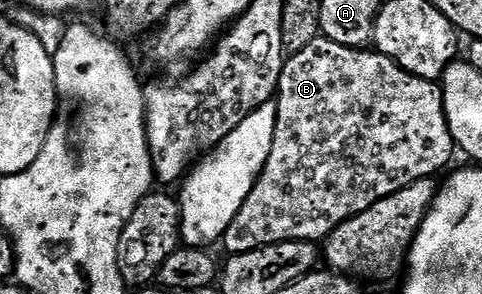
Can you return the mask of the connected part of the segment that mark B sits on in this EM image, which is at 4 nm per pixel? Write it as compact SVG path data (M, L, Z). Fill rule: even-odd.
M324 37L311 41L311 45L307 45L307 49L286 58L285 67L281 70L279 77L275 102L277 104L277 120L267 165L263 165L261 175L255 181L251 193L247 193L247 201L243 201L243 209L239 209L239 213L235 213L235 221L231 221L231 225L227 225L225 230L223 246L226 247L229 255L251 253L260 247L286 243L292 239L324 241L339 225L343 225L343 221L363 213L363 209L371 209L371 205L375 205L375 201L383 201L383 197L391 197L391 193L399 193L399 189L407 189L407 185L411 185L415 181L434 178L438 174L436 171L443 170L453 159L455 144L445 116L444 90L434 80L420 79L412 75L410 71L403 70L394 59L388 59L386 55L382 55L376 49L339 45Z

